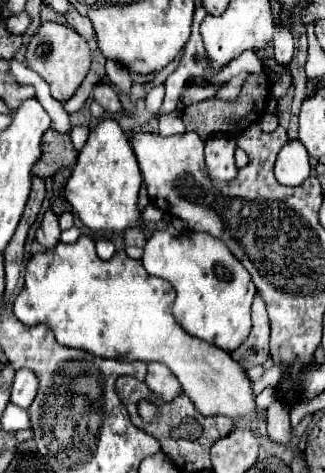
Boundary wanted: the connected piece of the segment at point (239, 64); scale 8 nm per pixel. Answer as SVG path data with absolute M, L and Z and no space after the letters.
M245 50L239 58L235 58L227 66L223 66L217 74L213 74L211 82L215 82L215 80L231 80L233 76L237 76L241 72L261 72L261 74L265 72L265 68L263 68L263 64L261 64L255 50Z

